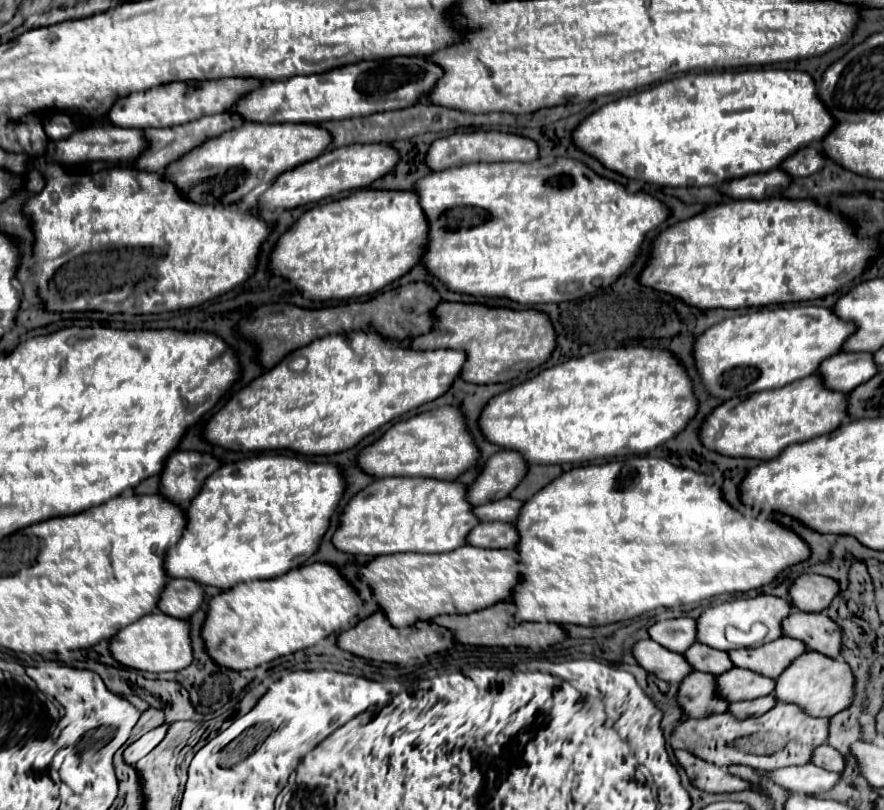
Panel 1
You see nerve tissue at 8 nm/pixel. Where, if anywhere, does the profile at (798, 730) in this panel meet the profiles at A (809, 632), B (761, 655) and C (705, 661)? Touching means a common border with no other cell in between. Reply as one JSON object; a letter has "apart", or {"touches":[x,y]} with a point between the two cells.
{"A":"apart","B":"apart","C":"apart"}

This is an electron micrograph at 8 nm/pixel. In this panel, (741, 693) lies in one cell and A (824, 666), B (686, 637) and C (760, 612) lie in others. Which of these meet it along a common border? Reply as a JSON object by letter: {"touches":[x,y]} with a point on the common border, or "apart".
{"A":{"touches":[775,686]},"B":"apart","C":"apart"}

